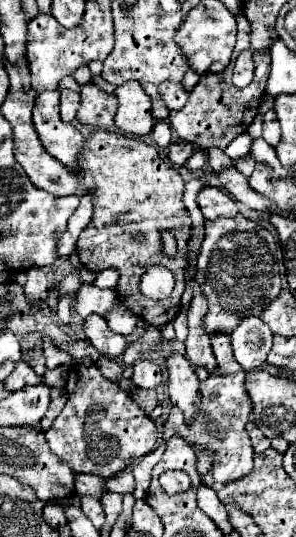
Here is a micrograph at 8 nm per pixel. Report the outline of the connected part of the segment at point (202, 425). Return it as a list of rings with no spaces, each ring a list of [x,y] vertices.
[[[239,371],[235,375],[225,375],[225,377],[209,375],[205,381],[199,383],[201,407],[199,407],[199,413],[195,415],[193,423],[187,425],[181,409],[173,407],[163,425],[165,441],[169,441],[171,437],[177,435],[177,437],[189,441],[189,445],[213,453],[211,471],[207,475],[199,477],[201,485],[207,485],[213,491],[219,491],[225,483],[235,481],[237,477],[243,477],[245,473],[251,473],[251,469],[253,469],[253,449],[249,443],[249,435],[245,431],[245,423],[249,421],[249,413],[251,413],[251,403],[249,403],[249,395],[245,393],[243,383],[245,383],[245,371]]]

